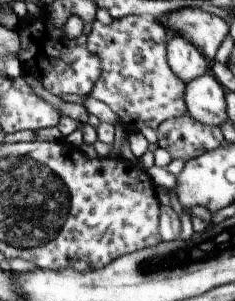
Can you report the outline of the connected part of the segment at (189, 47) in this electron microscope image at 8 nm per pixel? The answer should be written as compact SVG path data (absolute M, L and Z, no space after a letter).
M172 36L166 50L171 72L185 84L211 71L211 62L191 42L187 42L181 36Z

